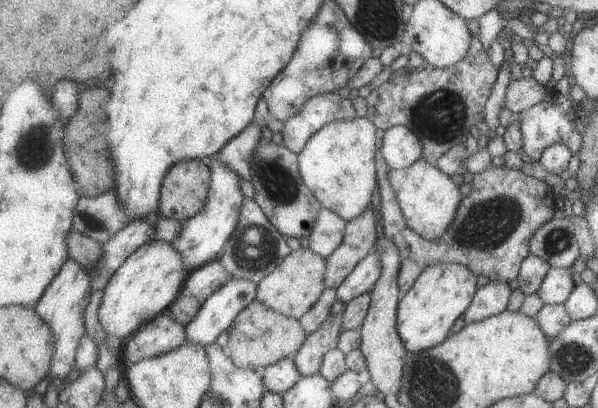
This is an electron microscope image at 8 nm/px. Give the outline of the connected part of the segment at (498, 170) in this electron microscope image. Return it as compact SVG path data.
M383 151L378 155L378 180L382 197L382 224L384 231L397 243L404 259L415 259L423 266L434 263L457 263L469 267L475 275L485 275L491 282L508 283L517 279L521 263L531 254L529 241L539 227L553 219L556 205L555 193L545 181L514 170L507 166L487 167L487 171L473 175L471 195L463 198L455 219L443 233L443 237L433 243L417 233L401 207L397 191L391 183L389 161Z

